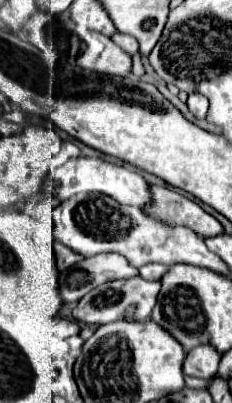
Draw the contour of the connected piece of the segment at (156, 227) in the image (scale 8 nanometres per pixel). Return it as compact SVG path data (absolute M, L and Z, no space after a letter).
M91 192L91 194L75 194L65 202L59 202L53 210L55 220L55 238L81 254L83 258L95 256L99 252L117 252L127 258L127 262L135 268L159 262L165 266L171 264L199 264L199 236L185 226L171 226L161 222L141 208L121 206L115 198Z

